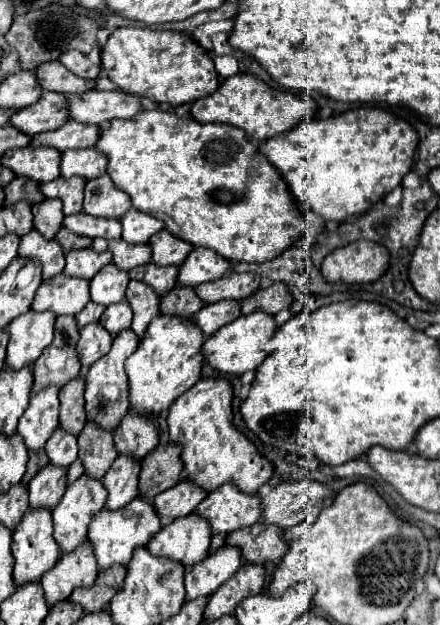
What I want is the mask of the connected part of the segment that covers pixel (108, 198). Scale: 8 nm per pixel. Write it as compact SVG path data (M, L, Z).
M107 174L93 178L85 186L83 212L99 218L121 218L133 206L129 194L119 190Z

